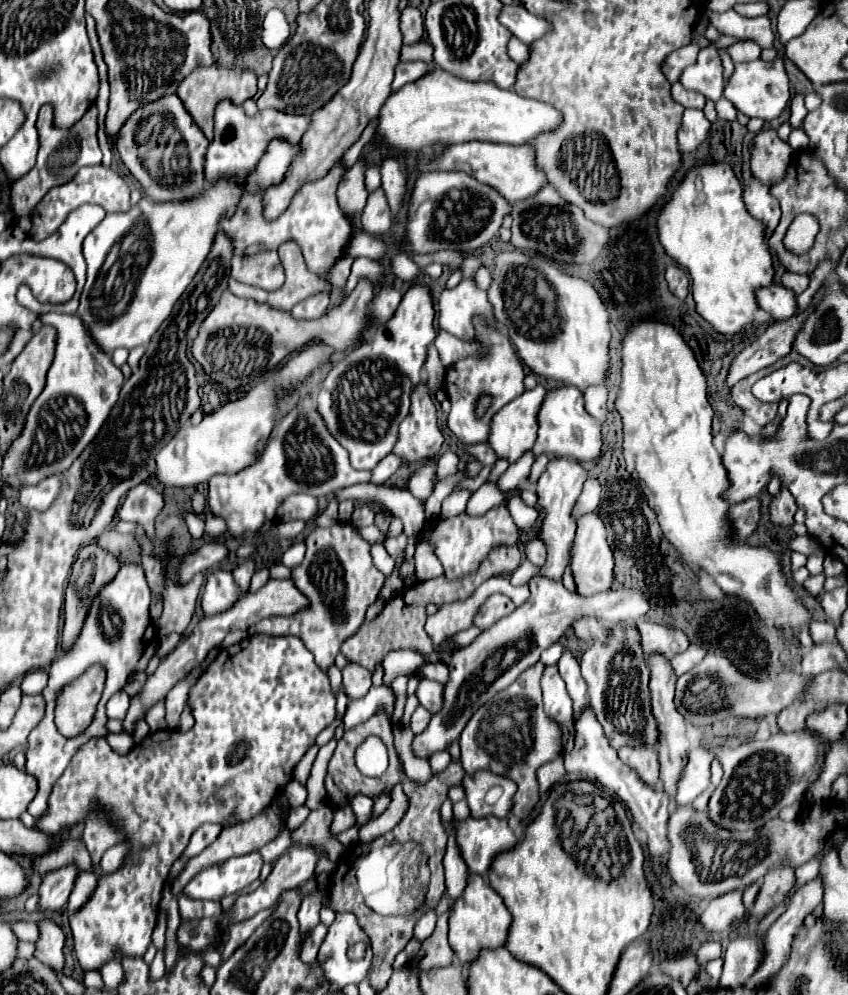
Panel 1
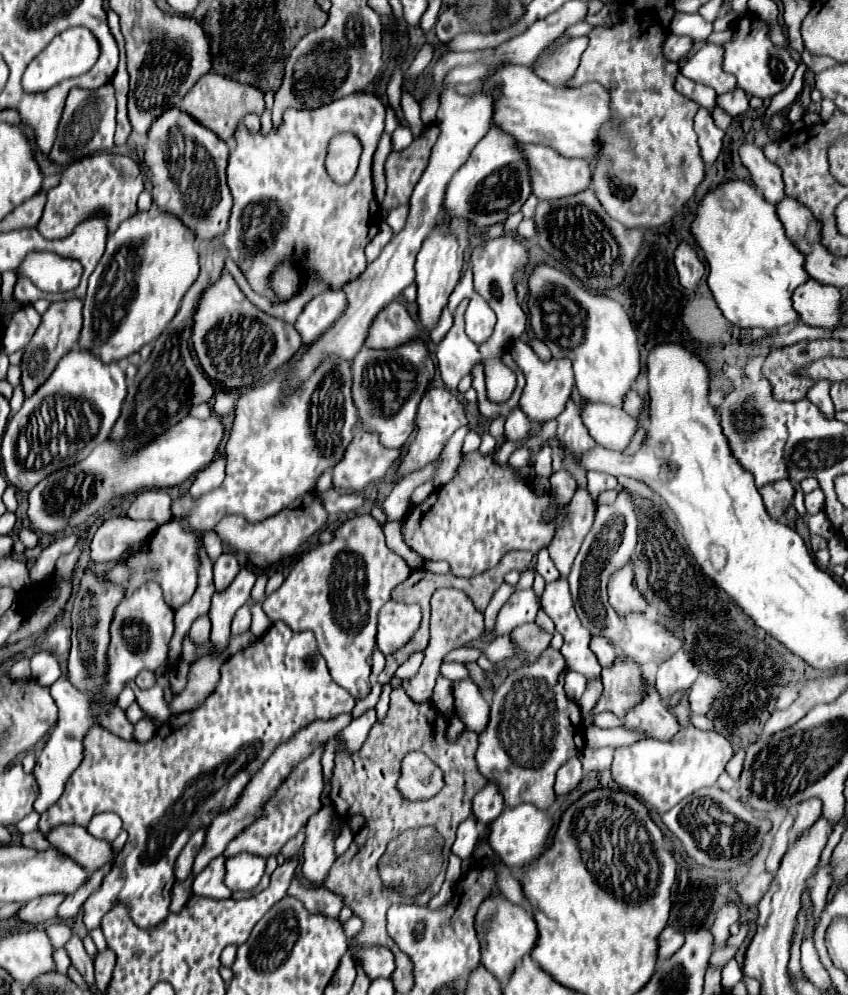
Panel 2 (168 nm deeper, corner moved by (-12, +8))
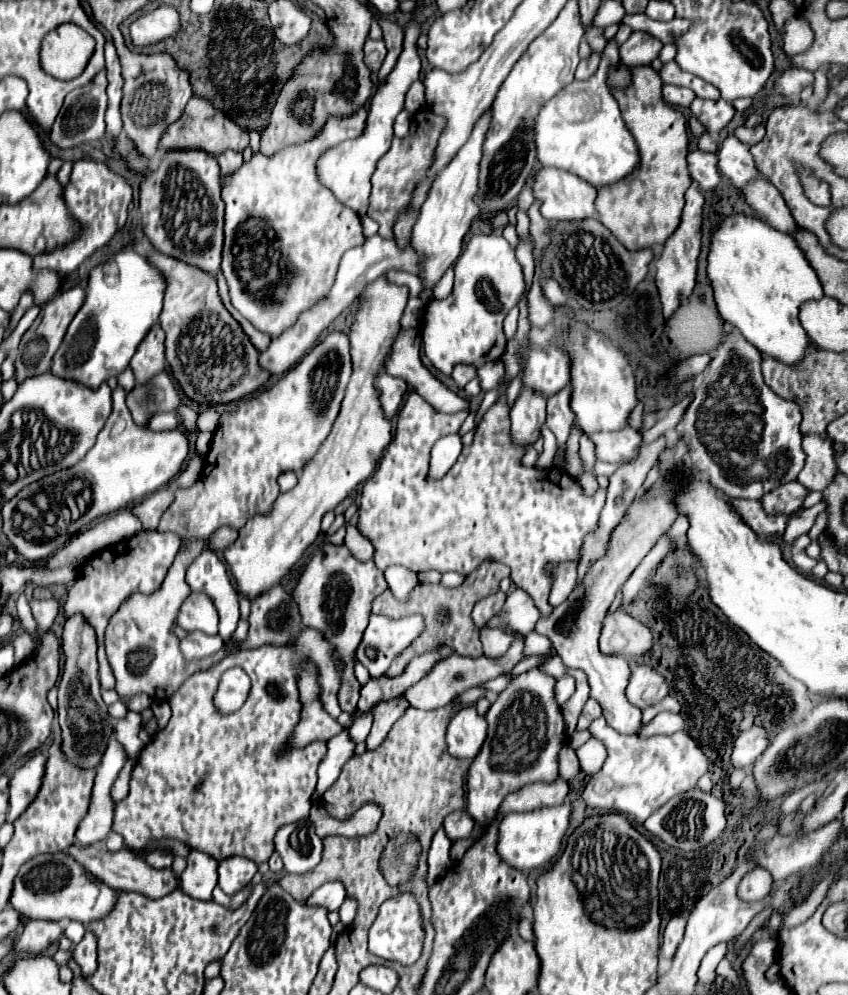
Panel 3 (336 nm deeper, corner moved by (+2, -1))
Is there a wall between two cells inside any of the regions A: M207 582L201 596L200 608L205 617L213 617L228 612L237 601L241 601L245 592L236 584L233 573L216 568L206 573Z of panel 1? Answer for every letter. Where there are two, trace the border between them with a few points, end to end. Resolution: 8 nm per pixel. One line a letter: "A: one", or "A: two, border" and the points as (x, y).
A: one

